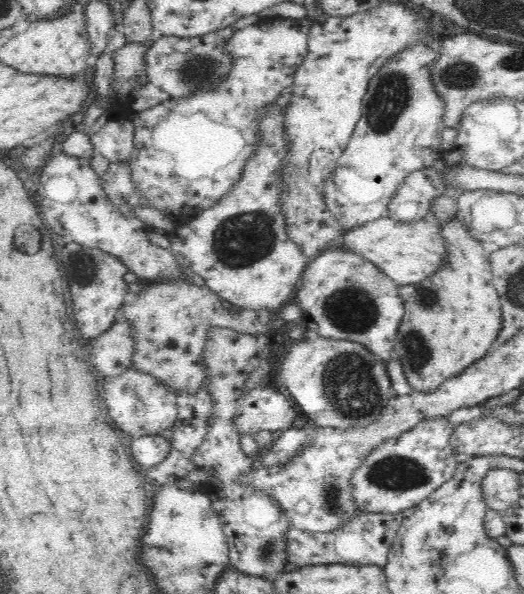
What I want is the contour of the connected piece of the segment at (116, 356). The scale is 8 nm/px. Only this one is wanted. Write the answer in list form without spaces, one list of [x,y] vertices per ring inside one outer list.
[[[129,321],[115,322],[90,345],[92,345],[90,363],[102,375],[114,377],[132,368],[132,357],[136,348],[134,348],[133,327]]]

